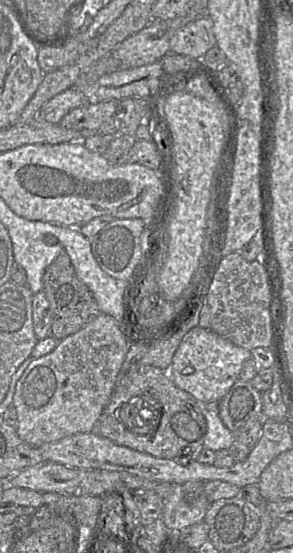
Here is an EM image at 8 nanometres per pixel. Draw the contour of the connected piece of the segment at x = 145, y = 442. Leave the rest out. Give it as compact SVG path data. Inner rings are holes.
M142 363L133 364L124 375L121 382L115 383L113 394L95 423L95 430L100 436L110 439L115 444L133 450L147 453L156 458L169 459L181 465L187 465L197 460L204 448L204 437L207 431L206 420L197 406L196 399L188 392L178 388L174 382L165 377L162 369ZM149 392L160 402L162 416L157 427L139 431L125 415L126 422L122 422L121 407L132 398Z

